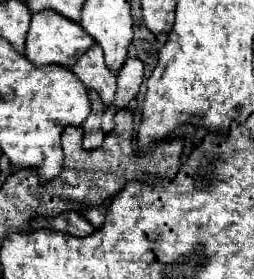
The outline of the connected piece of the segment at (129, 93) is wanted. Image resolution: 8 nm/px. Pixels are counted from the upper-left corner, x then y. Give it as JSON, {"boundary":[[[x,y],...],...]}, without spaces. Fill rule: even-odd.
{"boundary":[[[129,58],[123,68],[117,72],[117,94],[113,104],[103,114],[101,130],[109,134],[113,130],[113,116],[117,110],[125,108],[139,92],[139,86],[143,82],[143,62],[139,58]]]}

